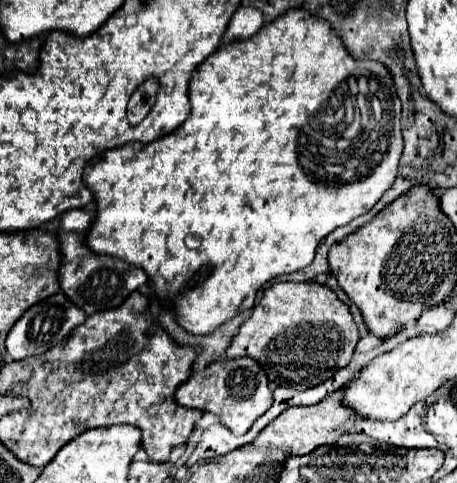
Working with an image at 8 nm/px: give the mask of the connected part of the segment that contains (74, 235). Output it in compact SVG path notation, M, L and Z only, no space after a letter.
M72 209L62 215L62 225L58 229L60 235L60 253L62 253L62 265L60 265L60 285L62 291L70 297L74 305L86 311L86 315L114 309L122 305L132 291L136 291L140 285L148 281L148 275L126 261L120 261L112 255L98 255L92 249L86 247L86 235L92 227L94 215L90 215L84 209Z

